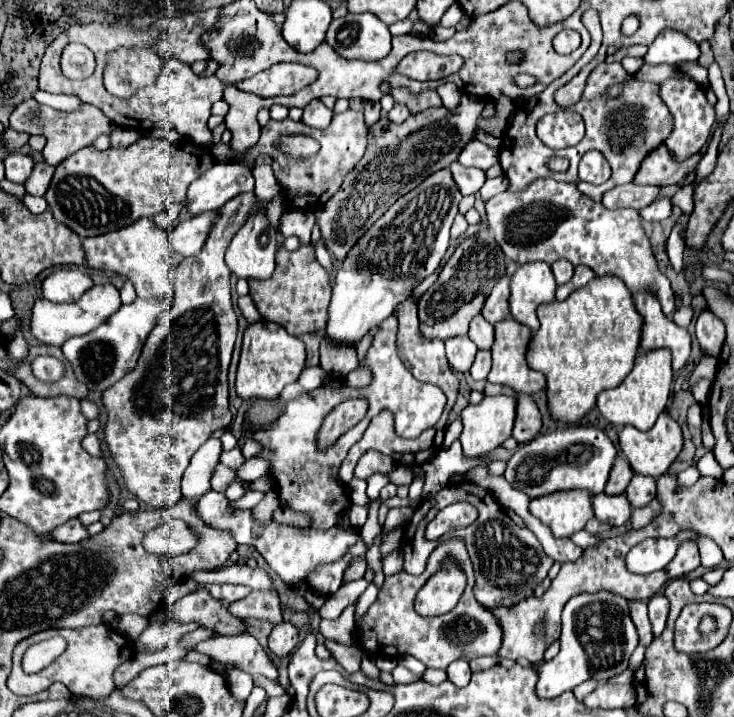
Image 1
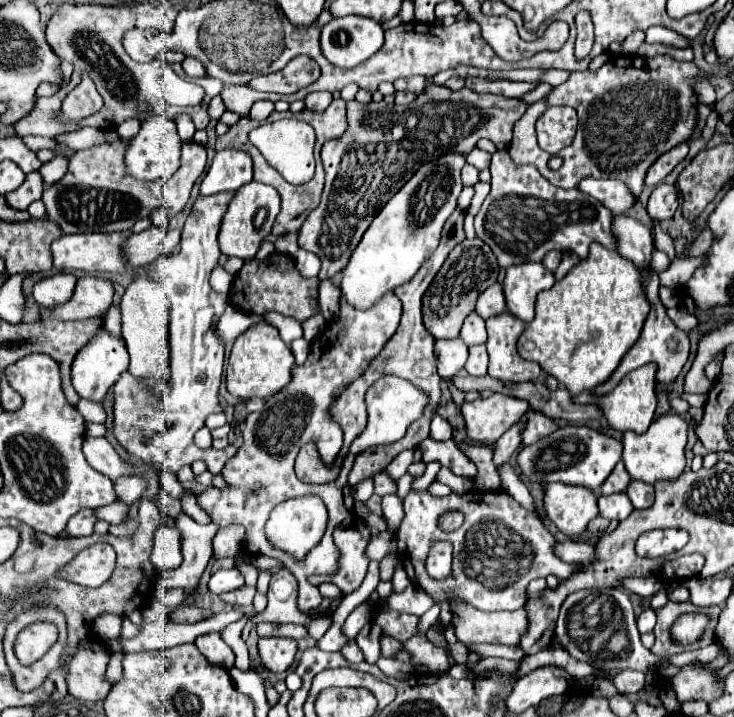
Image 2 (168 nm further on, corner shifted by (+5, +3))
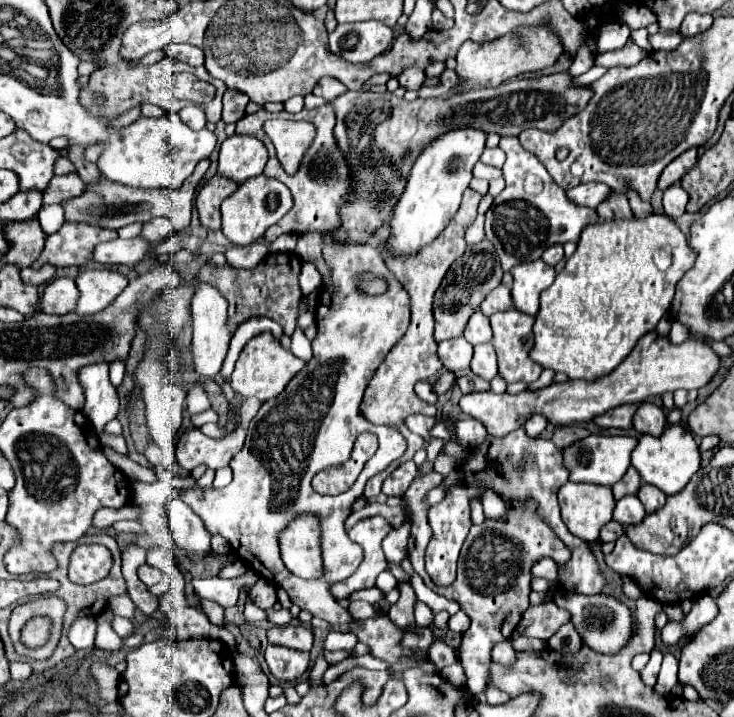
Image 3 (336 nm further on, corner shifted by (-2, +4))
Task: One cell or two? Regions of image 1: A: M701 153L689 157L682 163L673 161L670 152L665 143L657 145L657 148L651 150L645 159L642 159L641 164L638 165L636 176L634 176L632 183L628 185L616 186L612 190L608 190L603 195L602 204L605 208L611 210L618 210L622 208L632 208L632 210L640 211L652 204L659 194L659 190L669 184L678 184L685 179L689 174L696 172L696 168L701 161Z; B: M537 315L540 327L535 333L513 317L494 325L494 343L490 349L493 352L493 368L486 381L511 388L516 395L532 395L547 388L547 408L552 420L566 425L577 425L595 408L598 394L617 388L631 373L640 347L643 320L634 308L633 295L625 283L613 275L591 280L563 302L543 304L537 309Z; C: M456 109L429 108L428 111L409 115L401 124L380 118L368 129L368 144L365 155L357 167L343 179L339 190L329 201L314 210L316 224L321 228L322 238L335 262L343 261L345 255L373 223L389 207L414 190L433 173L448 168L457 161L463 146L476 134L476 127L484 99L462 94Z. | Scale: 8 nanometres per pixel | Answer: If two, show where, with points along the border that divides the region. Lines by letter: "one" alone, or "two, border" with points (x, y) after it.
A: two, border (631, 183), (647, 184), (662, 186)
B: two, border (532, 333), (526, 361), (533, 369), (540, 371), (544, 375), (546, 387)
C: one

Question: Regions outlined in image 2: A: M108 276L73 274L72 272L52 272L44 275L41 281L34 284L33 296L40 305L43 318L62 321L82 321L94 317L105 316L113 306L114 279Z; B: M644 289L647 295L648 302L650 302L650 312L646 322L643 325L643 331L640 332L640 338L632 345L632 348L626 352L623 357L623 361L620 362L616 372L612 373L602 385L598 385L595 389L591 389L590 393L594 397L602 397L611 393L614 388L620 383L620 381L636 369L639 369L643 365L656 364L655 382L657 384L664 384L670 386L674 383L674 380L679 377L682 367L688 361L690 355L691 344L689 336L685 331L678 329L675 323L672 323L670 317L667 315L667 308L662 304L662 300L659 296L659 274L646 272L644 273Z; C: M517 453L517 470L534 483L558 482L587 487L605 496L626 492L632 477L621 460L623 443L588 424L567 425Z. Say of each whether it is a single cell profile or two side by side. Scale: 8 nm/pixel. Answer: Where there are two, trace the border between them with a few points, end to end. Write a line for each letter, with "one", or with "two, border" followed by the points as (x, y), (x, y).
A: two, border (78, 274), (71, 297), (62, 304), (42, 310)
B: one
C: two, border (620, 459), (601, 483), (598, 492)

